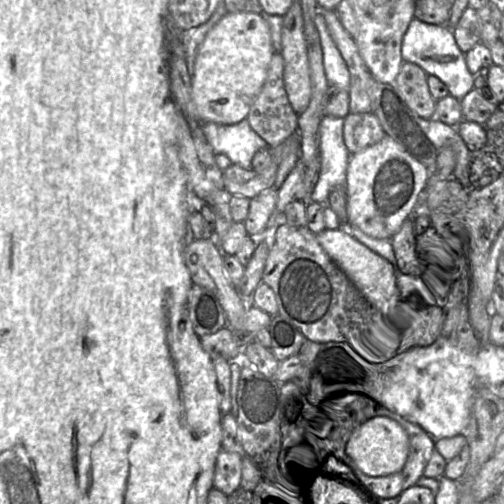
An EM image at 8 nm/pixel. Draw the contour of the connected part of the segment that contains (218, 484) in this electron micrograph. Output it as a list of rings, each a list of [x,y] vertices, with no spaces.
[[[220,450],[215,462],[213,487],[225,495],[240,488],[242,455]]]

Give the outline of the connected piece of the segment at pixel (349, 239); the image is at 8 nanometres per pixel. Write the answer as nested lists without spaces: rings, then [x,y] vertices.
[[[343,227],[337,230],[325,229],[316,234],[316,238],[369,303],[392,319],[397,318],[408,307],[394,266],[356,240],[348,230]]]

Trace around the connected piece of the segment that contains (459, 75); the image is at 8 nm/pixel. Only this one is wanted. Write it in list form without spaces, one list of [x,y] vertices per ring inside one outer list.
[[[413,18],[403,37],[401,54],[404,62],[414,63],[427,75],[438,77],[447,86],[449,95],[458,100],[474,88],[473,75],[466,65],[465,53],[459,49],[452,29],[446,24],[428,24]]]

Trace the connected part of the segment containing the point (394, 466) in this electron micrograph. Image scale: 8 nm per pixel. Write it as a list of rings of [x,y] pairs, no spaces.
[[[372,417],[356,424],[346,439],[346,450],[353,464],[370,477],[401,472],[409,455],[409,438],[399,423],[389,418]]]

